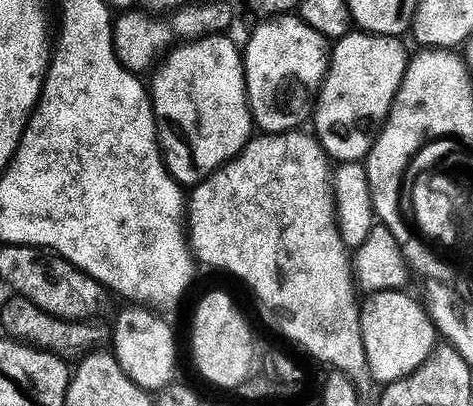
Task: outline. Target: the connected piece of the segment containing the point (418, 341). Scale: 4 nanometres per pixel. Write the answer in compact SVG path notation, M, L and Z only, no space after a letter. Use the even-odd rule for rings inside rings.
M398 289L381 290L370 295L361 313L363 315L363 343L367 353L367 368L370 377L383 384L392 384L409 378L427 362L437 347L437 333L430 316Z

